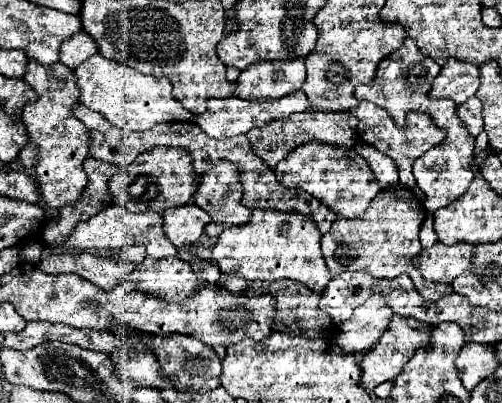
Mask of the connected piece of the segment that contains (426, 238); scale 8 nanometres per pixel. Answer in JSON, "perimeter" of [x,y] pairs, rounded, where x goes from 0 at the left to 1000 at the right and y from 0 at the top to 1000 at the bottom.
{"perimeter":[[[861,531],[849,536],[849,546],[841,551],[841,571],[837,571],[837,600],[841,600],[841,615],[853,615],[861,610],[865,600],[873,600],[873,586],[861,566]]]}

